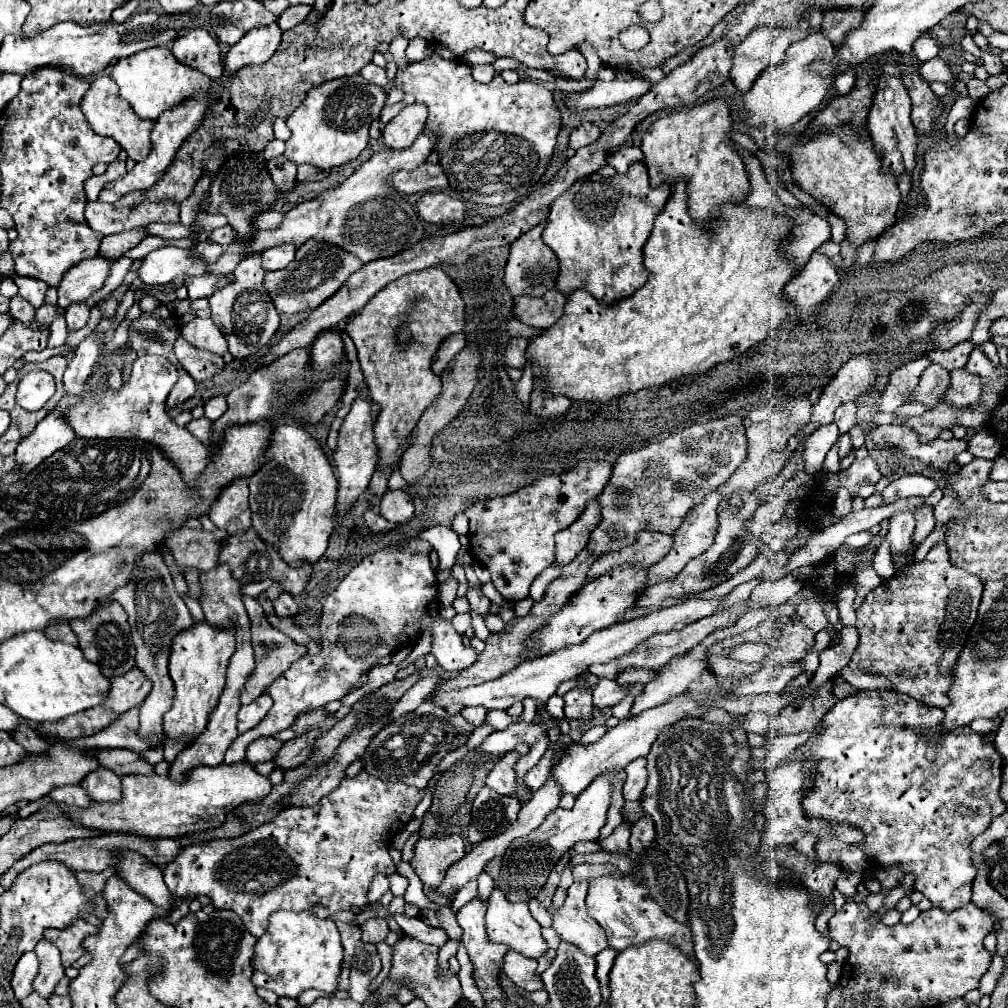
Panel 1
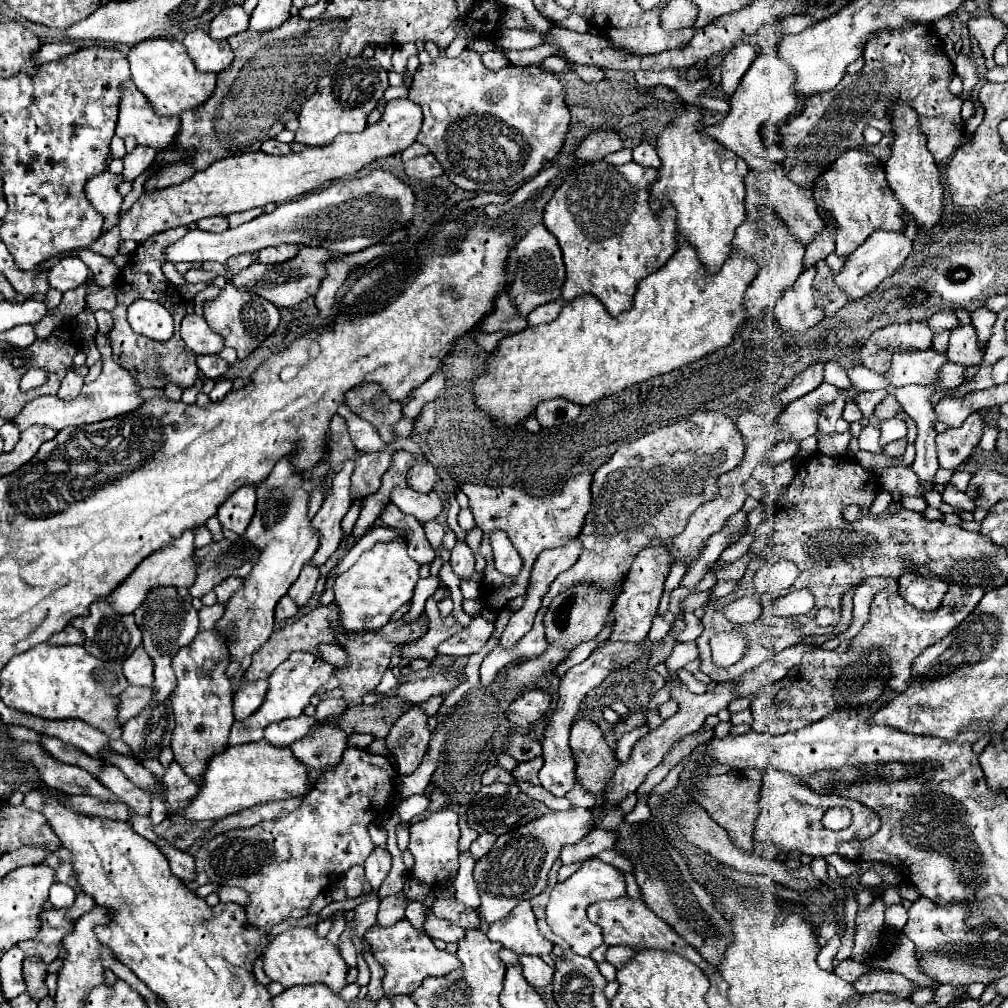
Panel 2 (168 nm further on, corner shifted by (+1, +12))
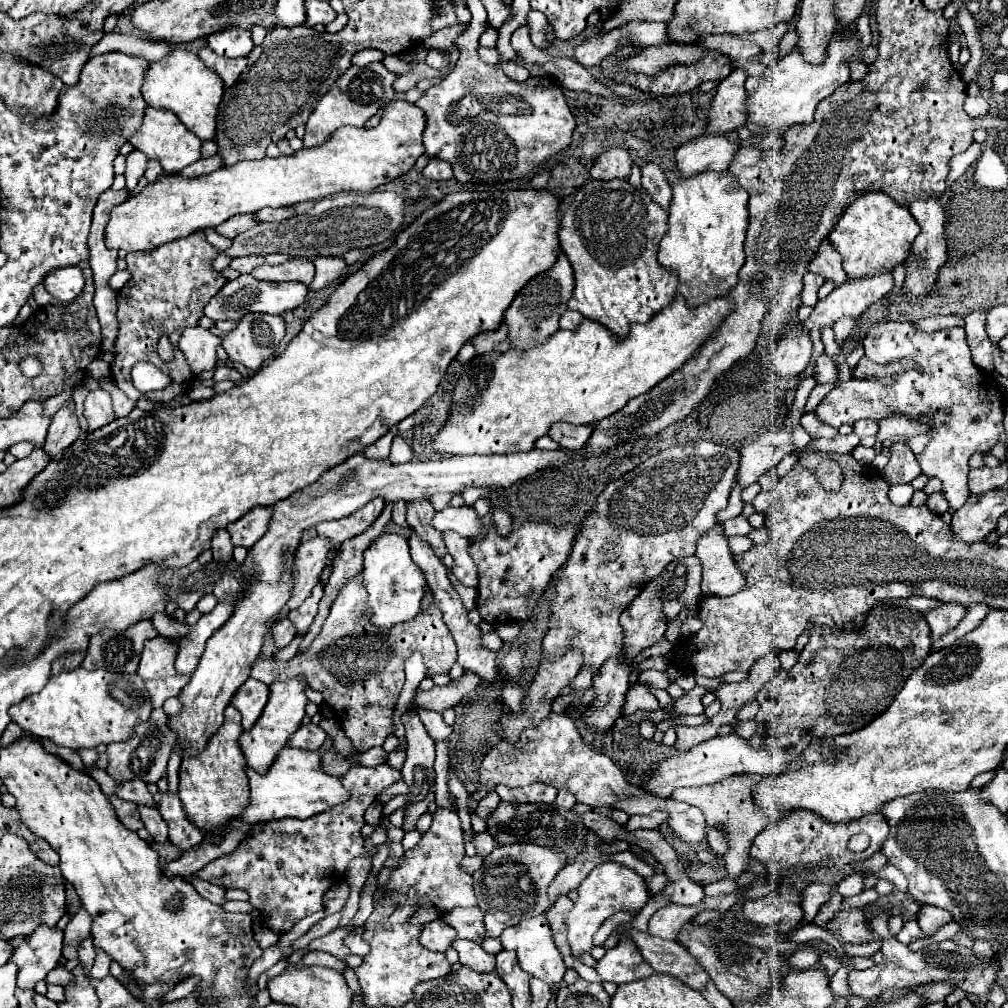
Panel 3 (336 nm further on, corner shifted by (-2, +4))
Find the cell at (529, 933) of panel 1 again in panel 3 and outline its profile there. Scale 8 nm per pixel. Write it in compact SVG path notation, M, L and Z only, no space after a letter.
M544 914L534 916L530 920L522 920L518 926L506 928L500 938L502 938L504 950L514 950L518 954L518 964L522 970L530 972L532 976L536 976L540 980L546 980L546 984L560 984L562 982L566 966L564 966L562 954L558 952L558 948L554 944L550 924Z

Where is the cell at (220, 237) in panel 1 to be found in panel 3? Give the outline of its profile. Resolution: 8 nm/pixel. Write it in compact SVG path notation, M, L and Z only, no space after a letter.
M262 208L260 212L256 212L256 218L262 222L280 222L290 218L292 214L296 214L296 210L290 208Z

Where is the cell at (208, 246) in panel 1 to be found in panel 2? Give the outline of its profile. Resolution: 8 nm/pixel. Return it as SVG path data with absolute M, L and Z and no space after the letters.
M213 216L213 218L203 218L197 222L197 228L207 230L207 232L223 232L227 230L227 220L223 216Z

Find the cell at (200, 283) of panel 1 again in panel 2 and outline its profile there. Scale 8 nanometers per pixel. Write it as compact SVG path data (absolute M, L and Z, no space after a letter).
M245 253L237 256L232 256L226 263L226 266L222 264L215 264L215 262L207 262L201 266L201 270L208 270L215 272L217 276L225 276L226 279L231 279L237 275L242 269L249 267L251 264L258 260L258 254Z

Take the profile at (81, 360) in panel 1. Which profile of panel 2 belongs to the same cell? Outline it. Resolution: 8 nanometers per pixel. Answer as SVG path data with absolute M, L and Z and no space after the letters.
M69 368L63 382L61 382L61 388L59 388L57 396L63 398L63 400L71 400L71 398L79 396L81 386L83 386L83 376L79 376L73 368Z

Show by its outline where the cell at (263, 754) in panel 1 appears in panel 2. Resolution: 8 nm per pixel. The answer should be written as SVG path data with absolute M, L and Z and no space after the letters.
M301 714L297 718L289 718L289 720L283 720L283 722L269 724L265 728L265 740L273 746L289 746L295 740L305 738L315 722L317 720L313 716Z

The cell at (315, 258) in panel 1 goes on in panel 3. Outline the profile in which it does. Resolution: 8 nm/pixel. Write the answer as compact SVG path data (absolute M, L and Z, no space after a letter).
M242 274L236 280L230 280L224 284L224 288L206 304L204 312L212 320L234 320L242 318L246 312L266 312L266 314L282 314L286 310L292 310L304 302L308 294L308 286L302 282L258 282L250 274Z

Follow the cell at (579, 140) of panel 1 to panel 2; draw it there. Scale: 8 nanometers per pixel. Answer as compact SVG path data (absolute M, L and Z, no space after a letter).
M599 130L599 132L589 134L579 144L579 148L575 150L575 156L583 158L587 162L593 162L593 160L601 160L605 154L617 152L621 148L623 148L623 144L621 144L621 138L617 136L617 132L613 132L613 130Z

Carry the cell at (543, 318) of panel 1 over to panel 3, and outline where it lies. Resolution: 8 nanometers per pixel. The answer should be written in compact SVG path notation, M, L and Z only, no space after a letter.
M502 324L498 330L478 334L476 338L470 340L470 344L474 346L474 350L478 354L486 354L486 352L506 352L510 348L508 328L506 328L506 324Z

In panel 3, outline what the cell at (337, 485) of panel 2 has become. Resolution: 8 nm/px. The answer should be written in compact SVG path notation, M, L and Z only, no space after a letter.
M314 538L310 542L302 542L298 552L296 552L296 562L294 562L294 574L296 580L292 580L290 588L290 600L282 608L278 616L274 616L272 624L286 618L290 610L298 608L312 592L312 588L318 584L320 572L326 566L326 556L328 556L330 544L326 538Z

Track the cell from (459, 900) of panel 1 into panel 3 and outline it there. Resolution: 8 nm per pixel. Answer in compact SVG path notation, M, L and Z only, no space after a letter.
M488 832L476 834L476 836L474 836L474 840L472 840L472 844L474 844L476 854L478 854L480 858L486 858L486 856L488 856L496 846L498 846L498 842L496 842Z

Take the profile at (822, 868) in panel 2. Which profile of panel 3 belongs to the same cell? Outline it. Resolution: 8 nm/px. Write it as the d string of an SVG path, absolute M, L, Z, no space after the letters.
M834 894L832 898L830 898L830 902L826 902L822 908L820 908L820 912L818 912L818 916L814 918L814 924L816 926L826 926L842 908L840 908L840 902L842 902L842 898L838 896L838 894Z

